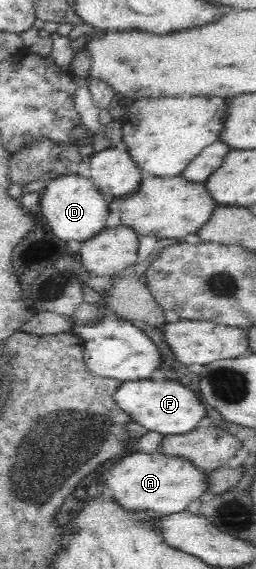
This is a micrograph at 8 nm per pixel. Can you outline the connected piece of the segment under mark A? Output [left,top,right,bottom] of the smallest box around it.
[97,453,209,515]

